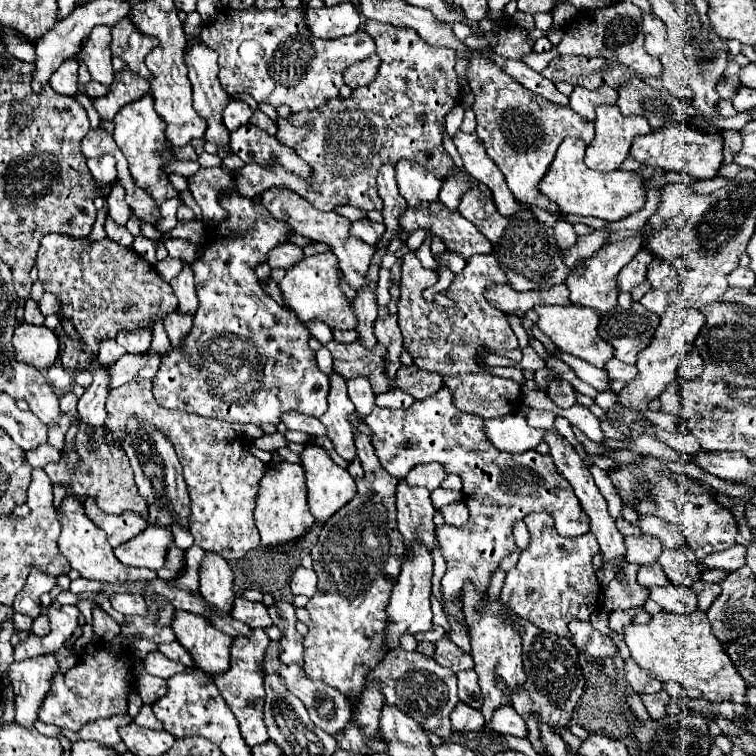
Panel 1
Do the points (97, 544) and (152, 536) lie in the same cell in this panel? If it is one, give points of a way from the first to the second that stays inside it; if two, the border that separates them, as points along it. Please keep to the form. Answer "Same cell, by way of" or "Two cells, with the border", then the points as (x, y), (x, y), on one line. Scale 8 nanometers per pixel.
Two cells, with the border (114, 548), (114, 554), (121, 560), (121, 563), (124, 563), (125, 565), (130, 565), (131, 567), (147, 568), (157, 572)

